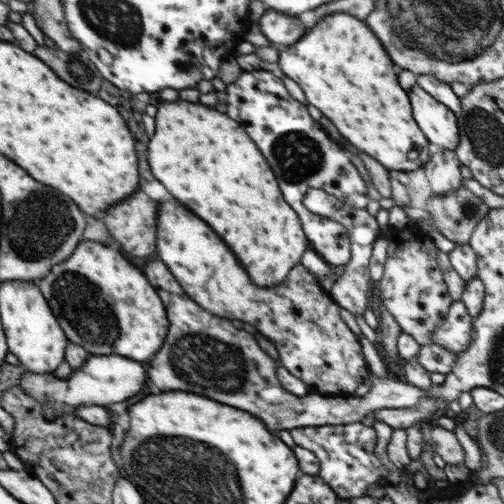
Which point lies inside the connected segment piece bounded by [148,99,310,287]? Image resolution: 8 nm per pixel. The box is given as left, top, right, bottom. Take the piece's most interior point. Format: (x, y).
(204, 158)

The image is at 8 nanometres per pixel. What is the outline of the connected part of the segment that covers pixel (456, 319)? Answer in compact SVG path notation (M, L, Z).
M454 301L448 315L435 328L433 342L460 354L470 346L472 325L473 319L468 315L463 302Z

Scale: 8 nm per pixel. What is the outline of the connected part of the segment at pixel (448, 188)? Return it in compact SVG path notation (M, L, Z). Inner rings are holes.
M452 150L432 151L430 159L424 166L432 194L448 194L462 188L461 165Z

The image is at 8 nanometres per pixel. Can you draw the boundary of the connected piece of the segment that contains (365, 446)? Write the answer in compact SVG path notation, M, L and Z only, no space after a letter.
M364 422L305 426L290 430L290 434L298 446L304 446L318 457L319 475L337 494L339 501L365 496L368 486L372 486L372 484L381 487L389 484L387 481L388 467L375 454L377 445L375 426L368 426Z

